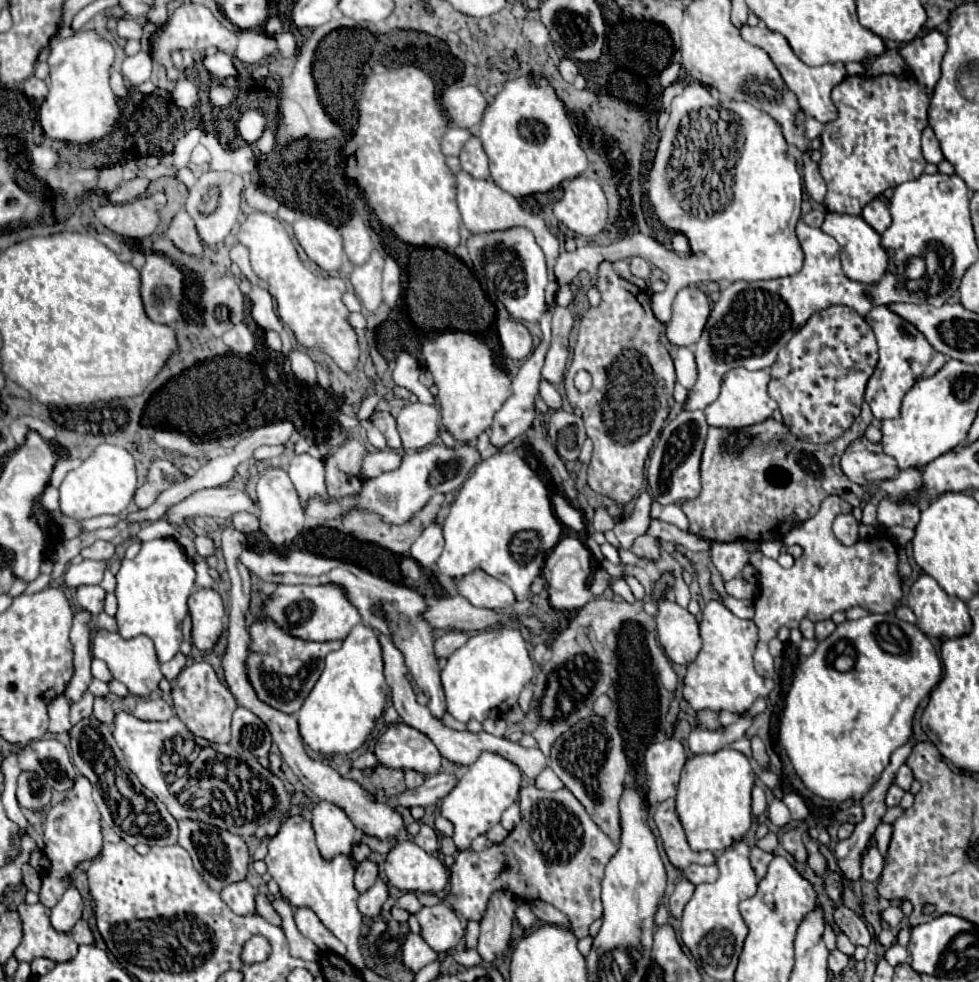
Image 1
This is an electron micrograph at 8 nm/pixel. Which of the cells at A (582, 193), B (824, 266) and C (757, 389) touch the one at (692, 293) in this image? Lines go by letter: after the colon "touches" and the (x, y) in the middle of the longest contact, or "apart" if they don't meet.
A: apart
B: touches (703, 328)
C: apart

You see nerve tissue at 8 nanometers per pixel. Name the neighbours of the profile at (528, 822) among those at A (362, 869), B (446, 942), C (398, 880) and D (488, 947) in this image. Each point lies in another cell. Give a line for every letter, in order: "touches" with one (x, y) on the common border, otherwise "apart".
A: apart
B: touches (454, 910)
C: touches (448, 876)
D: touches (493, 892)

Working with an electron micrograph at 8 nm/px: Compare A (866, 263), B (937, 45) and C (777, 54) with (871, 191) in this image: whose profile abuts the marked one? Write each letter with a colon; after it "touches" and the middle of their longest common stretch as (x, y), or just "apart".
A: touches (842, 212)
B: touches (920, 84)
C: touches (833, 102)

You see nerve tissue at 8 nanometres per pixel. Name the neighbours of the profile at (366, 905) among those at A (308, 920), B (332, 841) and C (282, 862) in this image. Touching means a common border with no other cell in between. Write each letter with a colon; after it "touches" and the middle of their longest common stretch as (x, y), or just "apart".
A: apart
B: apart
C: touches (357, 906)

